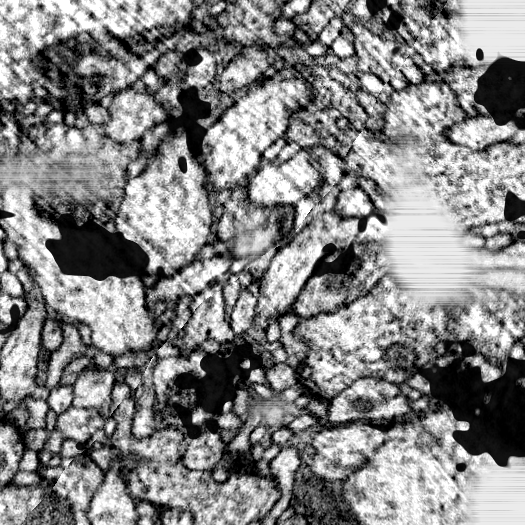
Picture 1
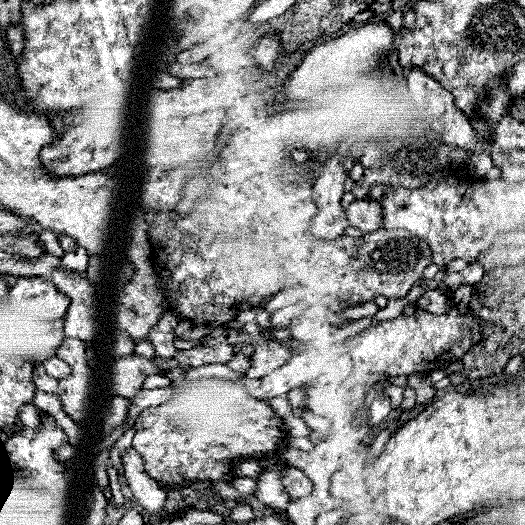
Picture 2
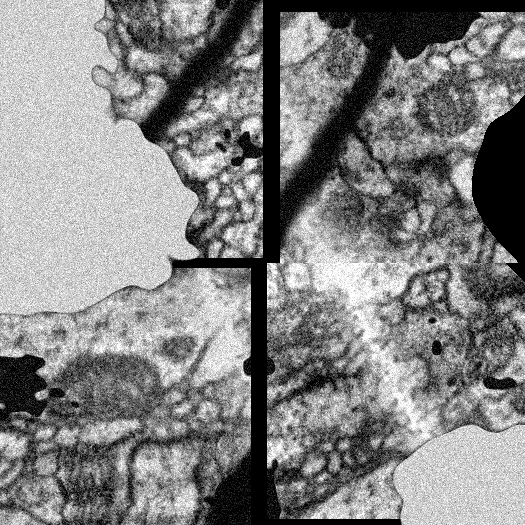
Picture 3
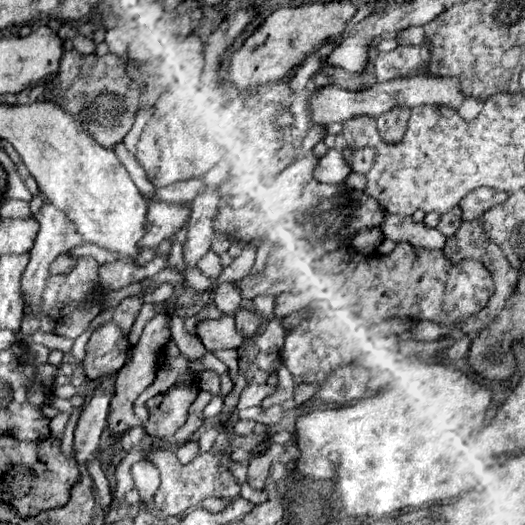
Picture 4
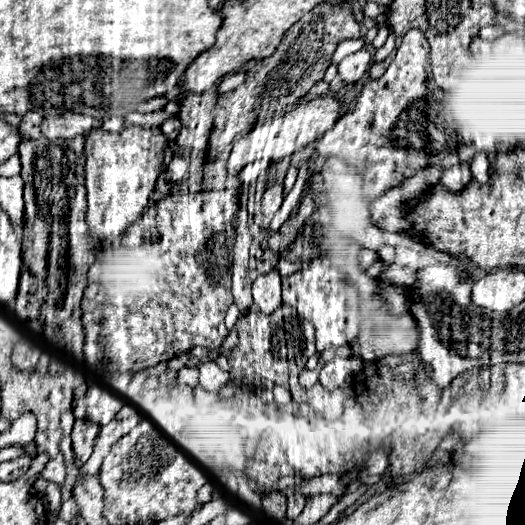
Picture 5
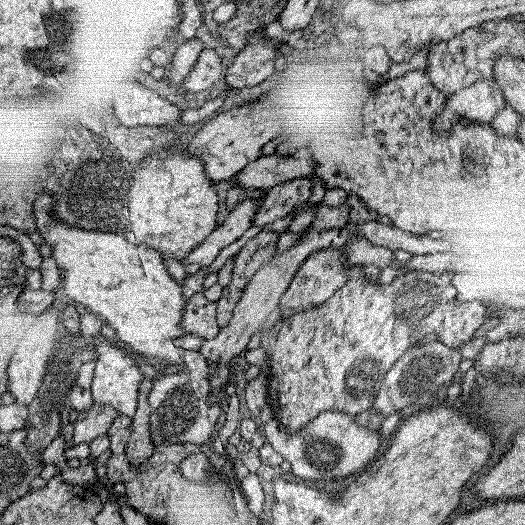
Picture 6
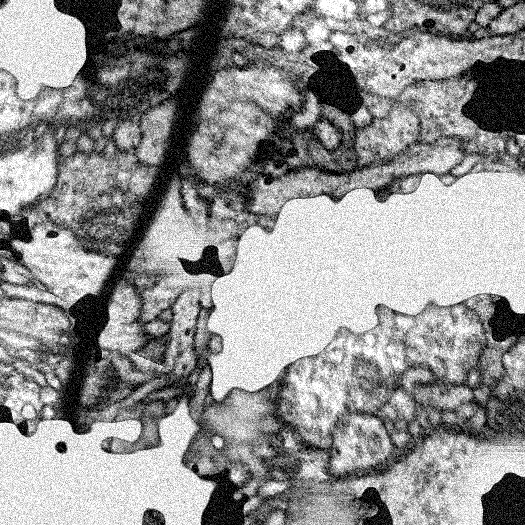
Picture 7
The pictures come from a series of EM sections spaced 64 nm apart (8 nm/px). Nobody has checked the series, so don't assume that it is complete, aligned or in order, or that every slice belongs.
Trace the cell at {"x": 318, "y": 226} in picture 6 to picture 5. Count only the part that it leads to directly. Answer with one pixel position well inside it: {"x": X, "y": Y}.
{"x": 267, "y": 292}

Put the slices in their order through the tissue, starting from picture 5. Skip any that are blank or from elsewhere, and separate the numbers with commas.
5, 2, 3, 4, 7, 1, 6

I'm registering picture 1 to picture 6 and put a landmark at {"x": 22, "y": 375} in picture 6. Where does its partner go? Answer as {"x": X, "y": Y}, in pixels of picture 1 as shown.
{"x": 3, "y": 379}

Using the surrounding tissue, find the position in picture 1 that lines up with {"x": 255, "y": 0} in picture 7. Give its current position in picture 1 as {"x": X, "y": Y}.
{"x": 300, "y": 11}

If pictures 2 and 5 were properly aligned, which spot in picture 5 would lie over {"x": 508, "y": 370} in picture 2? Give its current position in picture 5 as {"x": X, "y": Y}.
{"x": 436, "y": 458}

